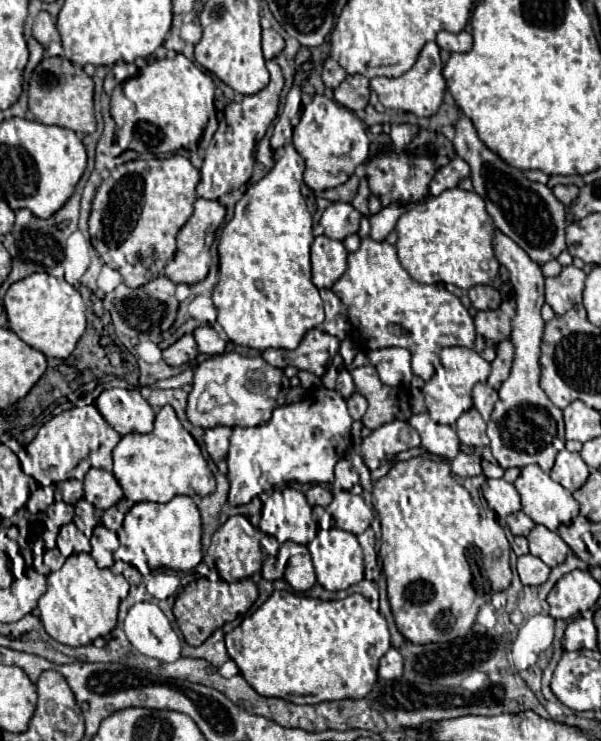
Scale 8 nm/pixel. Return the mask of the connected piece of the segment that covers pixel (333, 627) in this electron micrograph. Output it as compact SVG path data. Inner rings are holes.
M273 591L273 595L249 617L225 635L229 657L241 669L245 681L259 693L287 699L293 703L323 703L339 699L363 699L377 681L379 659L391 647L387 620L363 595L349 595L341 601L321 601L299 597L289 591Z

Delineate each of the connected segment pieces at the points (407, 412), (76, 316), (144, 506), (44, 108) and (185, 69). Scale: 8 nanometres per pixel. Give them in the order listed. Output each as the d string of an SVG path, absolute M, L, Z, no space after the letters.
M373 365L355 367L351 371L351 377L355 381L357 393L365 395L369 403L367 413L363 415L361 421L371 431L393 419L409 419L413 415L409 397L399 397L399 389L391 391L391 387L383 385Z
M33 273L13 283L5 295L5 309L9 329L47 357L67 359L85 333L85 303L79 291L65 279L55 279L47 273Z
M177 495L169 503L135 503L125 515L122 526L117 531L120 546L114 553L115 560L132 564L141 574L157 569L173 569L173 571L189 571L201 563L201 515L191 497Z
M45 57L29 83L29 111L39 123L67 127L75 133L93 133L97 127L94 83L79 65L73 65L65 57Z
M179 53L179 55L177 55L177 57L173 57L173 59L155 59L155 61L153 61L153 63L149 63L145 69L141 69L135 77L131 77L131 79L123 81L121 85L117 85L117 87L113 89L113 93L111 93L111 115L113 115L115 123L117 123L117 143L119 143L119 147L121 147L123 151L133 149L133 151L137 151L137 153L151 153L151 155L171 153L171 151L177 151L177 149L181 148L187 149L190 152L202 151L204 148L200 148L199 145L201 137L208 124L209 118L213 115L216 116L214 97L215 83L213 83L213 79L211 79L209 74L200 68L194 61L187 59L185 55L181 55L181 53Z

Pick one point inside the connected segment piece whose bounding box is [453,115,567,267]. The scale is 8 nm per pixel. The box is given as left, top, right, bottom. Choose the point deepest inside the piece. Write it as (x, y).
(529, 213)

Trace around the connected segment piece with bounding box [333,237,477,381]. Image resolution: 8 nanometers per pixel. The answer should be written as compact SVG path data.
M365 237L361 241L361 247L355 253L349 253L349 269L343 273L343 277L333 285L333 293L343 301L343 305L349 311L349 323L351 323L351 339L355 345L363 351L377 351L385 347L405 347L411 351L411 365L413 373L421 379L431 379L435 373L435 365L439 363L439 353L443 347L463 345L473 349L475 347L475 325L469 315L469 311L463 307L461 299L453 293L449 293L441 285L423 285L415 281L401 265L397 257L395 245L389 245L387 241L373 241Z

